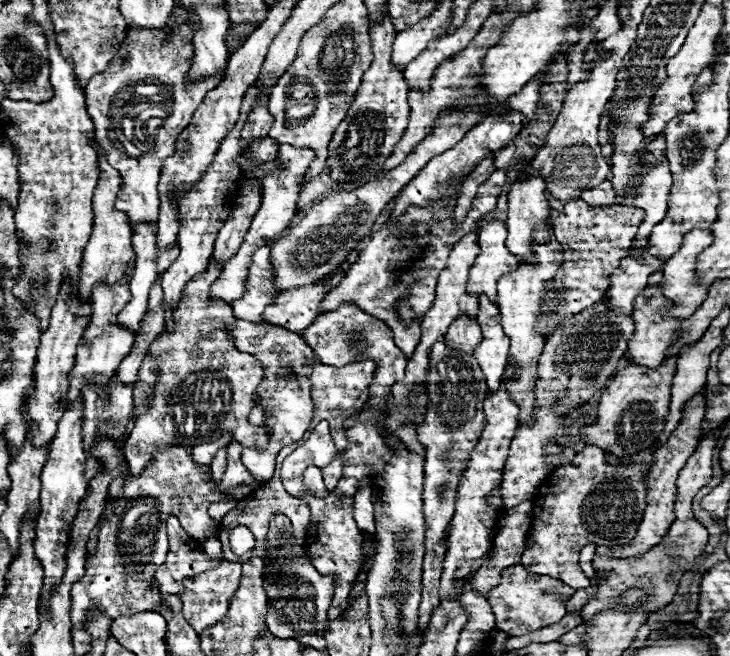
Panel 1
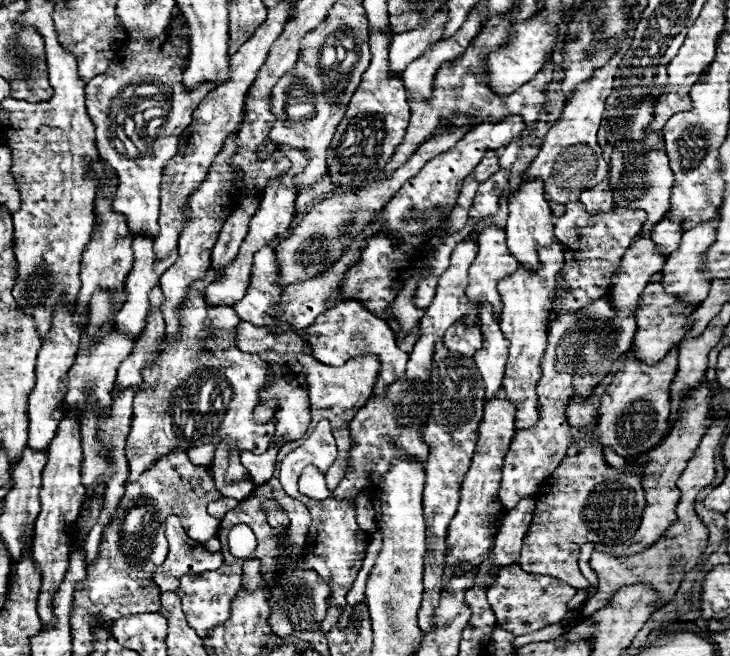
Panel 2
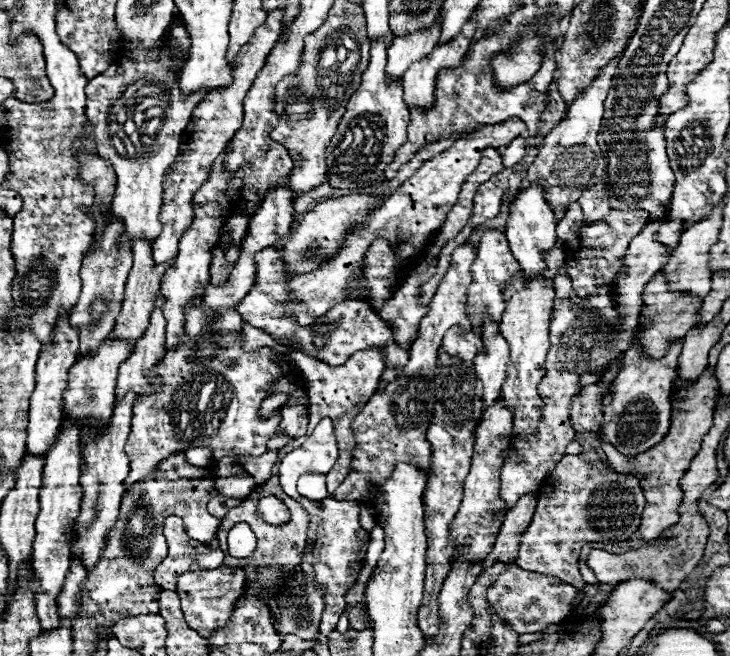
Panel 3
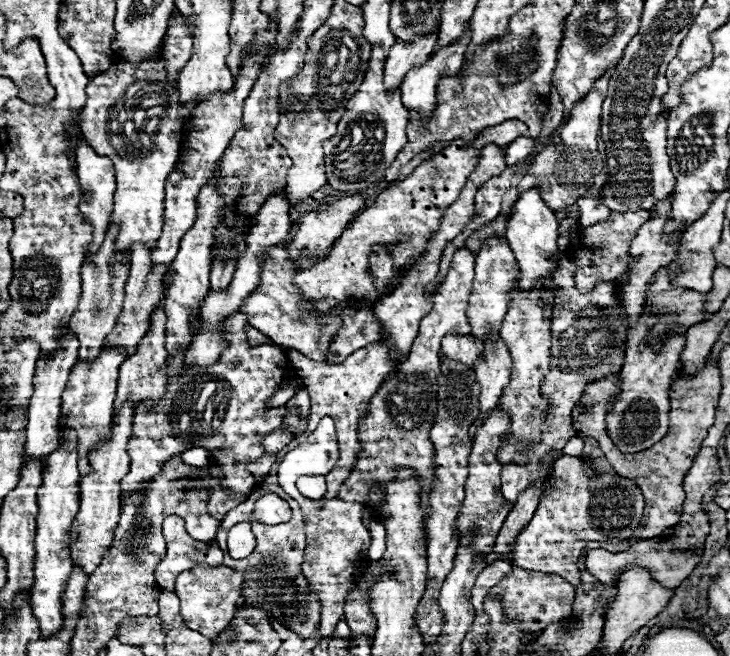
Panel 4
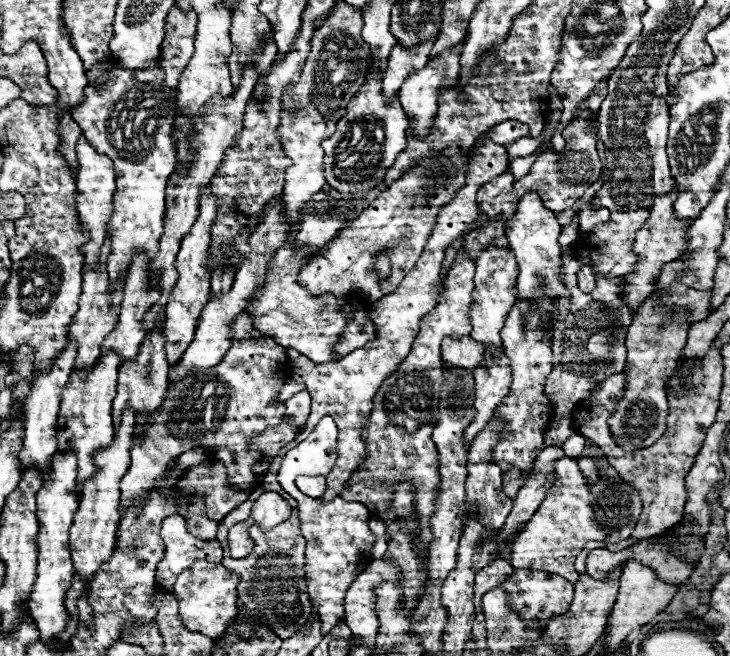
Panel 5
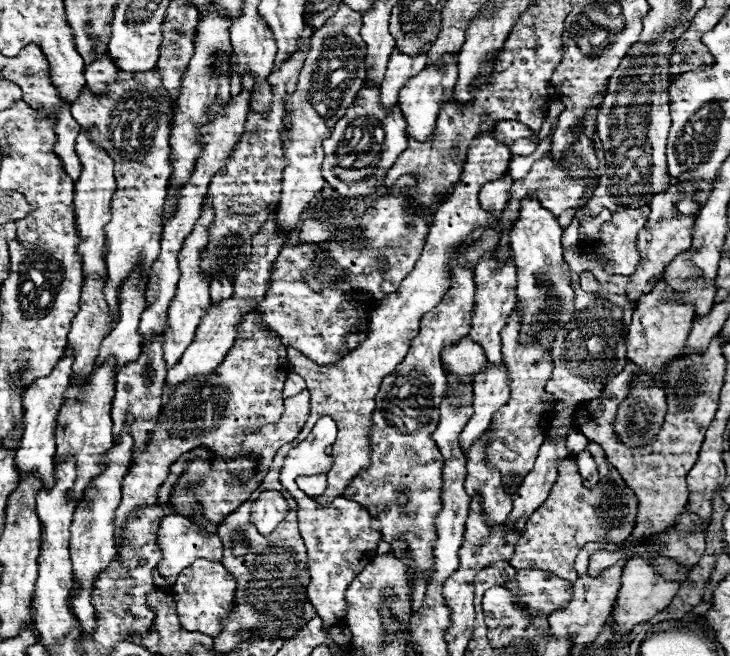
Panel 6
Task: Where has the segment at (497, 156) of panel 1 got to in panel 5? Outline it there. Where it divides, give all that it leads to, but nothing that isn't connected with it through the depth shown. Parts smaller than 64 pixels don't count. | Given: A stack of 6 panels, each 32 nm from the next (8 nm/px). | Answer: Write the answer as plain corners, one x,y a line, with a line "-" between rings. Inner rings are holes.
545,130
538,138
518,138
516,142
512,142
508,146
508,160
512,162
516,158
524,158
524,156
530,156
532,152
536,152
545,138
544,133

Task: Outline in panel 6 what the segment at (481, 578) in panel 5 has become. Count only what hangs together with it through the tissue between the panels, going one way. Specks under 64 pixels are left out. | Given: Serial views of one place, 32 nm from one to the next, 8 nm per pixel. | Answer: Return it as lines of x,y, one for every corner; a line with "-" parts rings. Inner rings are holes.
498,560
494,562
492,566
486,566
482,568
478,574
476,574
476,598
474,598
474,604
476,604
476,614
482,612
482,596
488,588
492,586
500,586
506,582
506,578
514,578
516,570
506,562
506,560

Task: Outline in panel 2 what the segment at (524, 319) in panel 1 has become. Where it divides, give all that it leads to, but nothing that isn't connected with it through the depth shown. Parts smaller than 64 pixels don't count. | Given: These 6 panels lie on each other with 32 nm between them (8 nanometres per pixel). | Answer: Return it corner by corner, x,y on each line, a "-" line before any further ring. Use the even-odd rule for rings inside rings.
554,242
548,248
540,248
540,272
528,272
528,268
518,268
516,274
500,280
500,298
502,298
502,314
500,328
504,336
510,340
510,354
506,364
504,392
508,400
518,408
516,412
516,428
532,428
538,420
538,398
536,398
536,382
540,380
540,360
548,344
548,334
544,328
544,320
548,318
546,308
550,306
550,294
554,294
556,274
564,264
564,248

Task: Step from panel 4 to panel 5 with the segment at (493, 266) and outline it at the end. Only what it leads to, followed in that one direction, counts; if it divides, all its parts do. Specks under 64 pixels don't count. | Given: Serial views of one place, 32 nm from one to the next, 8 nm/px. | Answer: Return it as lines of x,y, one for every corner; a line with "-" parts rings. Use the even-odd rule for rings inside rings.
492,244
488,246
480,258
476,258
476,278
474,278
474,292
472,292
472,304
470,304
470,322
472,332
470,336
482,344
486,344
494,354
500,346
500,330
504,326
506,314
510,312
514,300
516,300
516,260
508,246

